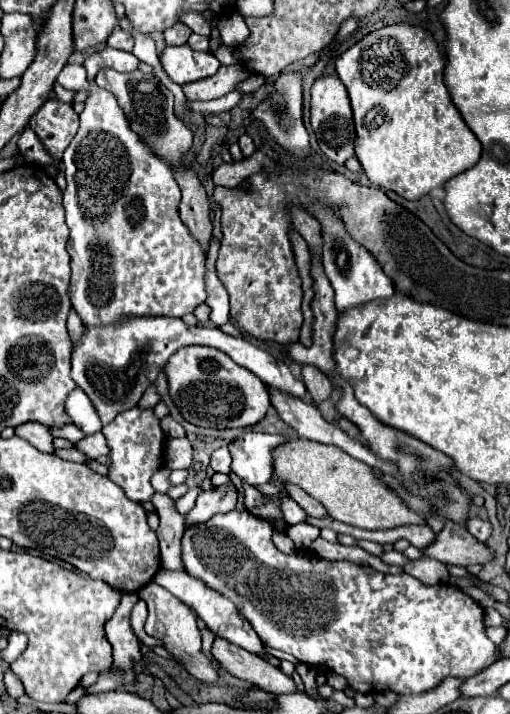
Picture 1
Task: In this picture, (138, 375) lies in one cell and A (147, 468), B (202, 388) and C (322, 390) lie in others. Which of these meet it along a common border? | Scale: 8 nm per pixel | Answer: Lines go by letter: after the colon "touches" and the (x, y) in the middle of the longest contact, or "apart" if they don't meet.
A: touches (119, 413)
B: touches (223, 353)
C: touches (305, 387)

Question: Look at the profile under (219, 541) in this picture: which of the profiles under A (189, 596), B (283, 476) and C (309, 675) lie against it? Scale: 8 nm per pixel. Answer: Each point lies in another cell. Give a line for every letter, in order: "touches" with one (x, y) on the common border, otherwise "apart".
A: touches (231, 601)
B: apart
C: touches (308, 665)

